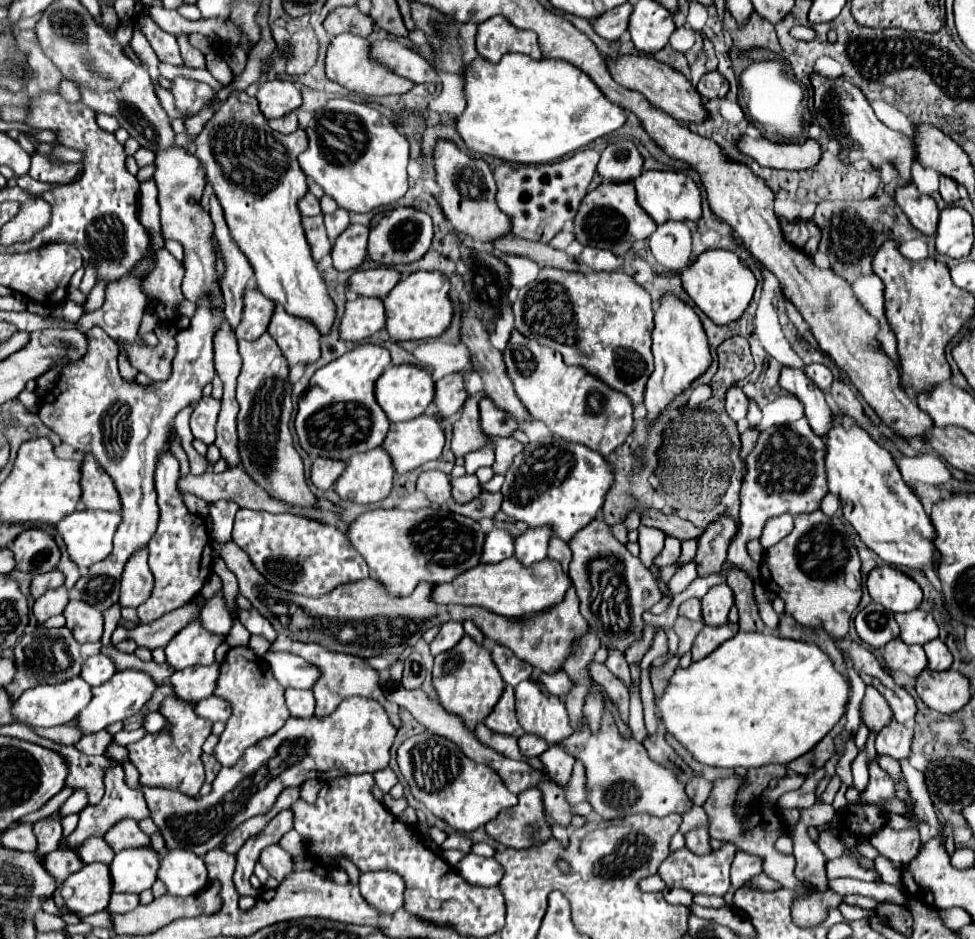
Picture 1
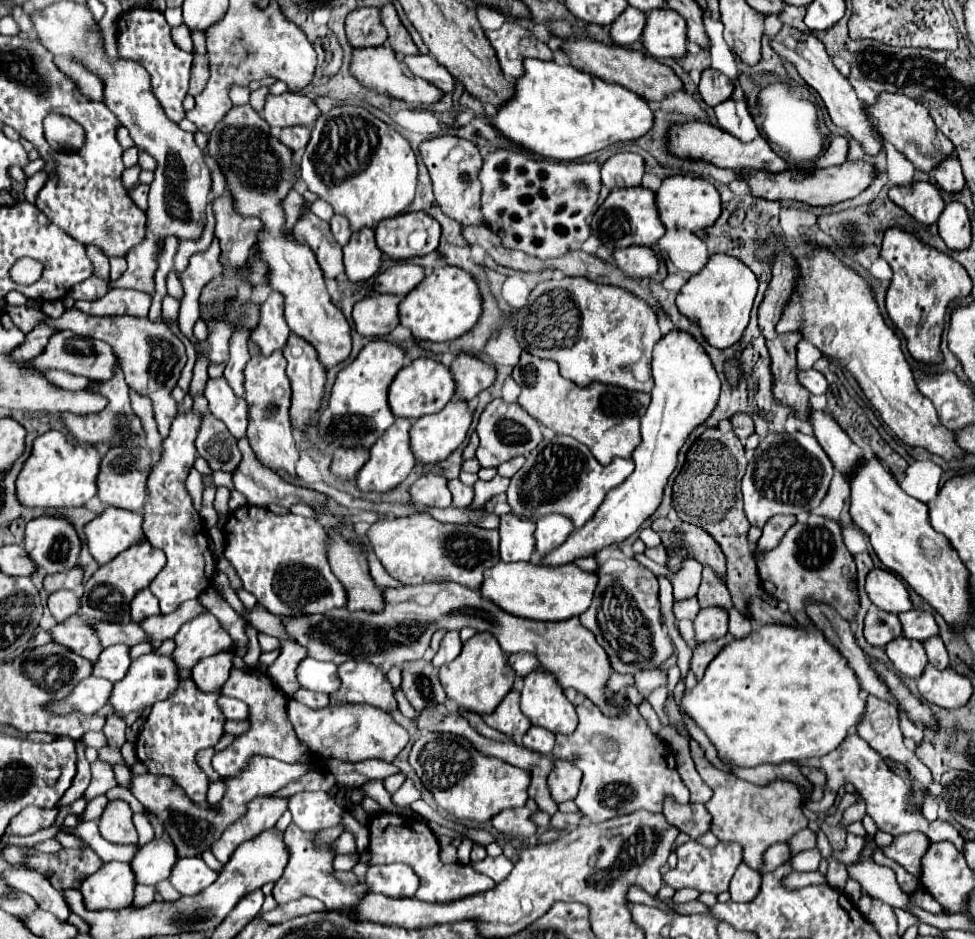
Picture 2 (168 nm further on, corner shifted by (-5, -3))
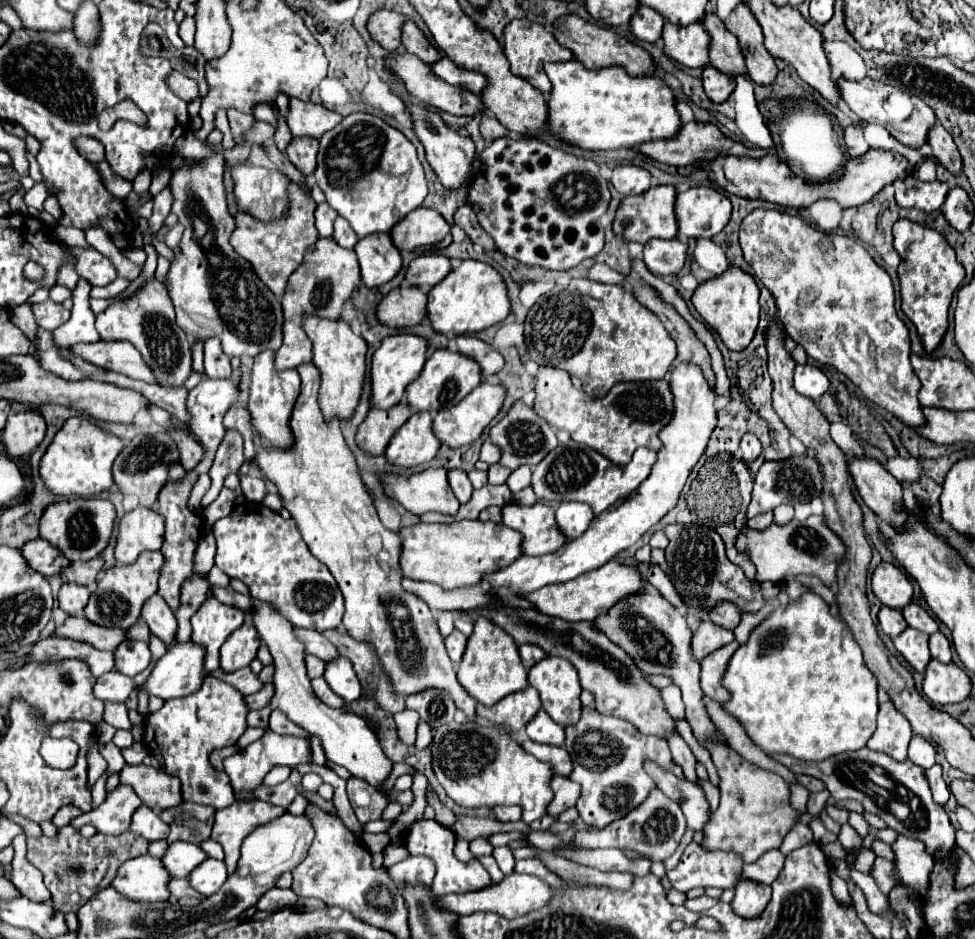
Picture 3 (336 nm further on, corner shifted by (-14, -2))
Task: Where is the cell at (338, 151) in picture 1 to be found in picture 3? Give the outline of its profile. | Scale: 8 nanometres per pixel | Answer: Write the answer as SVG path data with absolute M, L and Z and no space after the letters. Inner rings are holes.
M369 113L347 115L319 139L315 177L327 203L349 221L359 239L377 231L391 231L407 213L421 207L427 195L425 173L413 143Z

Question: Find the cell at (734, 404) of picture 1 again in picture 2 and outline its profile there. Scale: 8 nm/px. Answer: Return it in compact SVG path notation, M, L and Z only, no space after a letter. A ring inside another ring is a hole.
M736 412L732 416L732 430L736 432L736 436L744 442L752 432L754 432L754 424L752 424L752 416L746 412Z

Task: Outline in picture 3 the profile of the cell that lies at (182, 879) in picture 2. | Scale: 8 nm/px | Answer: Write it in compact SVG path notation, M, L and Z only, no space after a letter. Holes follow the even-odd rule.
M205 859L201 865L197 865L193 869L193 873L189 875L191 887L209 897L213 893L217 893L221 889L221 885L227 881L227 869L223 865L223 861L217 859Z

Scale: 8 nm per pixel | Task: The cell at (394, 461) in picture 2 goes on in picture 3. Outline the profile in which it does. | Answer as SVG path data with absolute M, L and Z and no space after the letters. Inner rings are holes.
M419 411L393 435L387 445L387 459L401 467L415 467L431 461L441 447L441 441L433 433L433 415Z

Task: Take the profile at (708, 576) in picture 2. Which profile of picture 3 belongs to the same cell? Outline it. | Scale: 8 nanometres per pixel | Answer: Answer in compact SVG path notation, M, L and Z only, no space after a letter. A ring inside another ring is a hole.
M719 605L719 609L713 609L709 617L715 625L721 625L725 629L735 629L741 621L741 611L735 609L735 605Z

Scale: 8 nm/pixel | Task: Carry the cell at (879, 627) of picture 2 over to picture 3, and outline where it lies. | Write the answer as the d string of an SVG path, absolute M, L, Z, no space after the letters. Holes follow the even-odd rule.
M881 607L879 625L881 625L883 633L889 635L889 637L897 637L901 631L907 629L907 623L905 623L901 611L899 609L891 609L891 607Z

